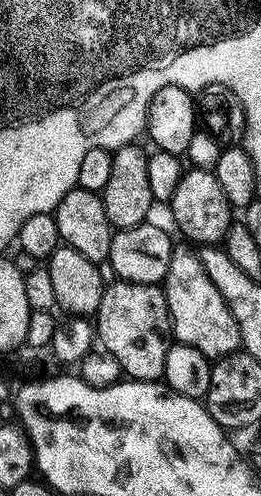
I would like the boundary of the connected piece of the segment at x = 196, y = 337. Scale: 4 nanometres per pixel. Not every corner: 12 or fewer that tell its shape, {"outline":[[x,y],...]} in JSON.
{"outline":[[175,245],[164,279],[173,337],[209,360],[240,328],[197,253]]}

